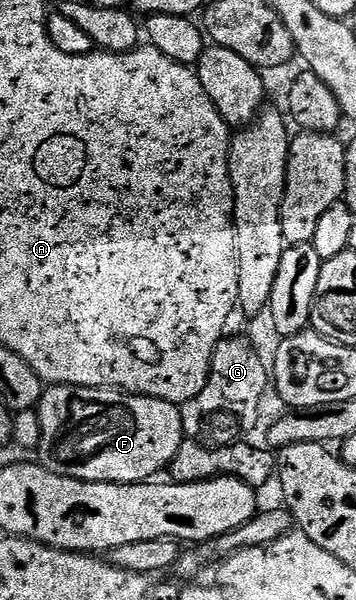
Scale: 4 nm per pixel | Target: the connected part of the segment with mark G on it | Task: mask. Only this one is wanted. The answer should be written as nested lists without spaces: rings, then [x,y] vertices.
[[[245,338],[221,339],[215,347],[211,359],[211,372],[207,383],[198,396],[179,406],[182,417],[182,427],[187,438],[197,438],[203,434],[206,422],[217,413],[228,413],[230,409],[238,408],[242,403],[248,405],[242,411],[242,419],[238,421],[239,428],[244,432],[254,430],[260,421],[260,401],[269,386],[270,373],[268,368],[253,351]]]

